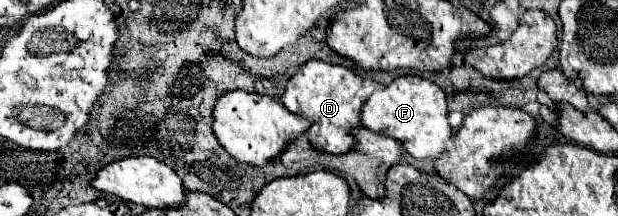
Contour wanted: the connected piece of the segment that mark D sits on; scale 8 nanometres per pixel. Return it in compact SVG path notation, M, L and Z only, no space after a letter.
M311 59L297 71L295 77L291 77L281 101L291 113L311 121L307 137L315 149L333 155L343 155L347 153L347 149L355 147L355 137L351 137L351 129L361 127L359 109L363 109L367 97L371 97L371 93L379 89L383 89L381 83L361 79L347 67Z

